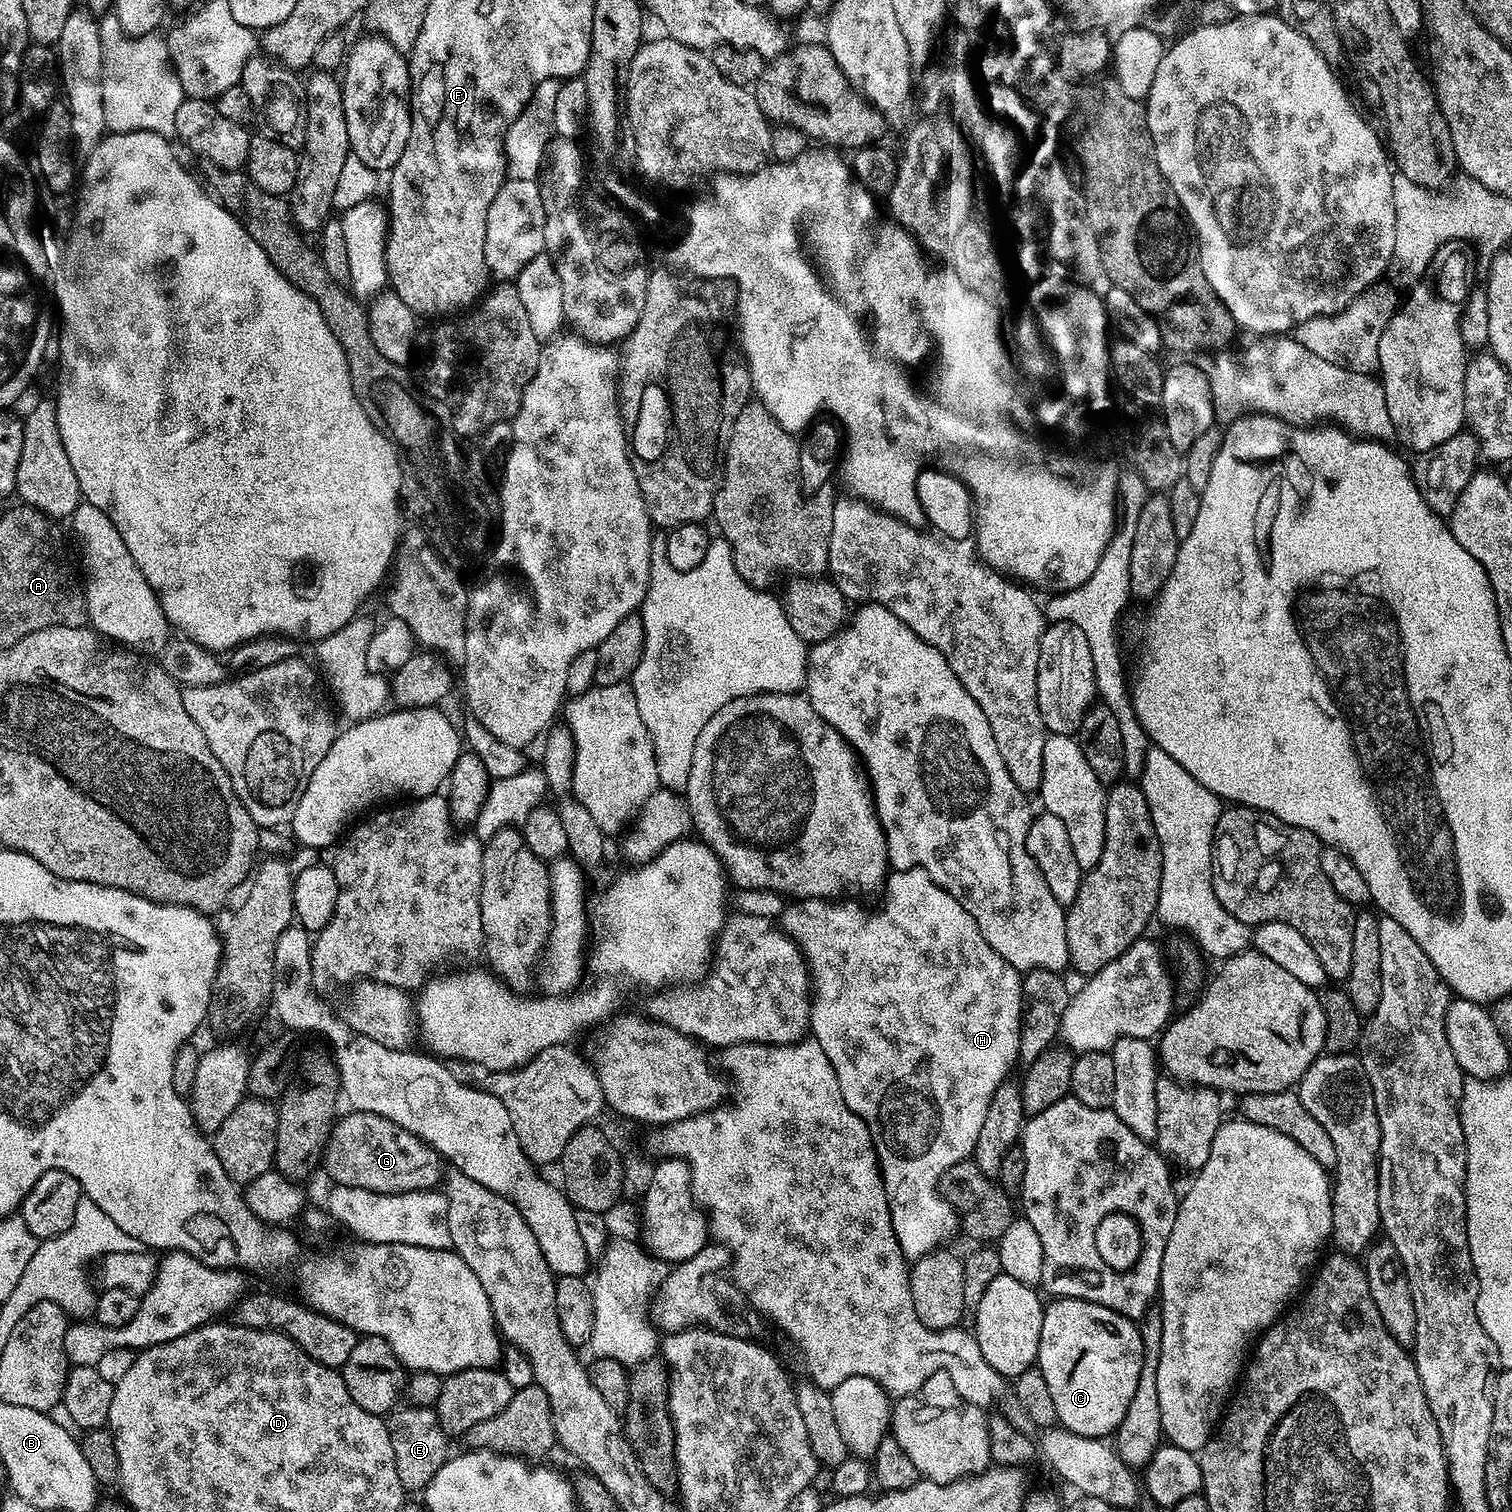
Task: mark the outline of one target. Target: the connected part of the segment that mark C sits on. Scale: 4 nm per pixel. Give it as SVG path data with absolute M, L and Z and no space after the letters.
M1056 1298L1051 1303L1045 1307L1042 1318L1036 1364L1042 1370L1042 1378L1046 1378L1046 1387L1054 1398L1059 1427L1079 1436L1111 1437L1126 1418L1126 1410L1133 1401L1142 1371L1144 1350L1137 1321L1128 1320L1106 1306L1085 1300Z

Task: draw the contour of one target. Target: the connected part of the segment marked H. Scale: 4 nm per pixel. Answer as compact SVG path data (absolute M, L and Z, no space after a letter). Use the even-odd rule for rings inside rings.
M911 868L910 870L902 870L901 872L889 871L883 885L884 901L881 902L880 908L876 908L871 912L868 908L856 904L855 899L841 898L834 900L819 900L818 898L810 898L802 900L793 899L791 903L785 907L781 913L778 924L783 932L788 935L804 954L804 961L808 964L808 974L810 977L810 991L812 993L812 1023L810 1025L811 1035L820 1043L822 1050L826 1050L826 1058L830 1058L830 1066L834 1066L834 1074L838 1074L838 1086L842 1086L842 1098L846 1098L846 1106L850 1106L850 1110L854 1110L854 1114L858 1114L858 1118L862 1118L862 1122L866 1122L866 1126L872 1135L872 1141L876 1147L876 1157L880 1163L880 1177L884 1179L884 1189L886 1190L886 1198L888 1199L888 1209L890 1210L890 1218L892 1219L892 1229L898 1238L898 1246L902 1250L905 1260L909 1262L916 1261L924 1255L928 1255L936 1249L943 1249L948 1244L947 1240L952 1240L961 1231L960 1218L950 1206L950 1202L942 1195L940 1191L940 1180L946 1174L946 1170L950 1170L950 1166L954 1166L958 1162L969 1159L975 1150L975 1142L978 1141L978 1134L981 1131L982 1122L985 1121L986 1110L990 1110L990 1102L994 1098L994 1090L998 1090L998 1086L1003 1080L1009 1079L1012 1067L1017 1067L1018 1057L1020 1055L1020 1025L1022 1023L1022 1009L1024 1003L1024 989L1022 987L1021 973L1017 972L1014 966L1010 966L1010 962L1006 962L1006 958L1002 958L1002 954L998 954L998 950L994 950L994 946L990 946L990 942L986 942L986 938L982 938L982 930L978 930L978 922L974 922L974 918L968 913L961 904L955 900L950 894L946 894L946 890L942 890L942 886L938 886L931 878L930 874L926 874L926 870L921 868Z

